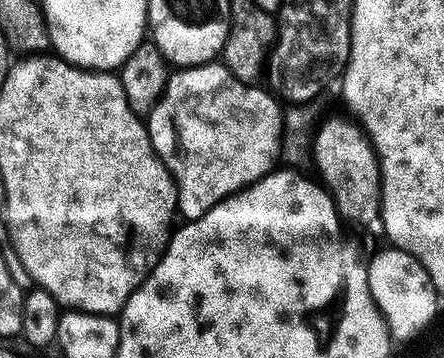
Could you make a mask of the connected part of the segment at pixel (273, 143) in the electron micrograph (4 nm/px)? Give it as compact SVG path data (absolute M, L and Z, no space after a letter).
M222 62L210 64L199 64L193 68L181 68L173 71L168 77L168 85L162 94L162 98L154 106L154 110L146 117L150 142L158 154L158 158L168 167L168 173L174 178L176 183L176 203L178 212L185 221L202 218L218 202L222 202L228 196L233 196L236 192L241 192L243 188L248 188L254 182L258 182L266 173L273 171L280 160L280 139L284 129L284 117L282 115L282 104L279 99L267 87L256 84L243 84L235 74Z

